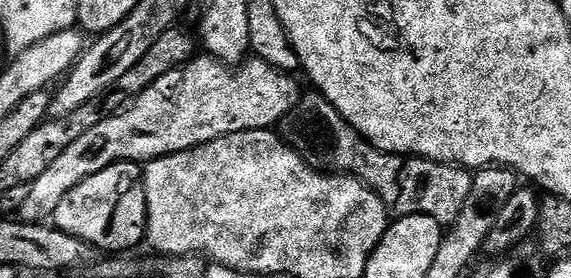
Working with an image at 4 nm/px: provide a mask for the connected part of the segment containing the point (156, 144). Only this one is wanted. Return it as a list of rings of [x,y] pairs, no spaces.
[[[205,54],[195,55],[193,58],[187,60],[186,63],[180,65],[176,69],[173,69],[170,73],[166,73],[163,77],[157,78],[156,81],[152,82],[147,89],[131,100],[130,103],[121,111],[118,111],[113,115],[108,115],[102,122],[99,122],[96,126],[93,126],[92,130],[85,129],[84,134],[80,135],[80,138],[76,139],[76,142],[72,142],[72,144],[68,146],[62,154],[60,154],[60,158],[56,159],[56,162],[52,163],[50,170],[43,172],[39,178],[27,187],[26,191],[28,192],[20,204],[20,208],[18,210],[19,214],[17,213],[19,221],[26,222],[28,224],[35,224],[43,223],[44,221],[51,219],[55,212],[56,200],[63,197],[64,194],[68,194],[68,190],[72,190],[72,186],[80,186],[80,182],[84,182],[84,178],[88,178],[92,174],[96,174],[108,166],[119,164],[122,160],[128,160],[131,162],[149,162],[151,160],[159,160],[161,156],[171,156],[172,154],[183,152],[189,148],[198,148],[202,144],[207,144],[213,140],[219,140],[225,136],[240,134],[241,132],[264,132],[273,129],[275,126],[281,125],[282,119],[290,113],[292,106],[296,106],[296,102],[298,101],[298,97],[300,95],[300,89],[298,89],[298,84],[294,81],[294,79],[295,77],[291,75],[291,73],[276,70],[272,66],[268,66],[268,64],[263,60],[247,58],[243,60],[241,64],[231,66],[228,64],[221,64],[221,62],[219,62],[216,58],[212,58],[211,56]]]

